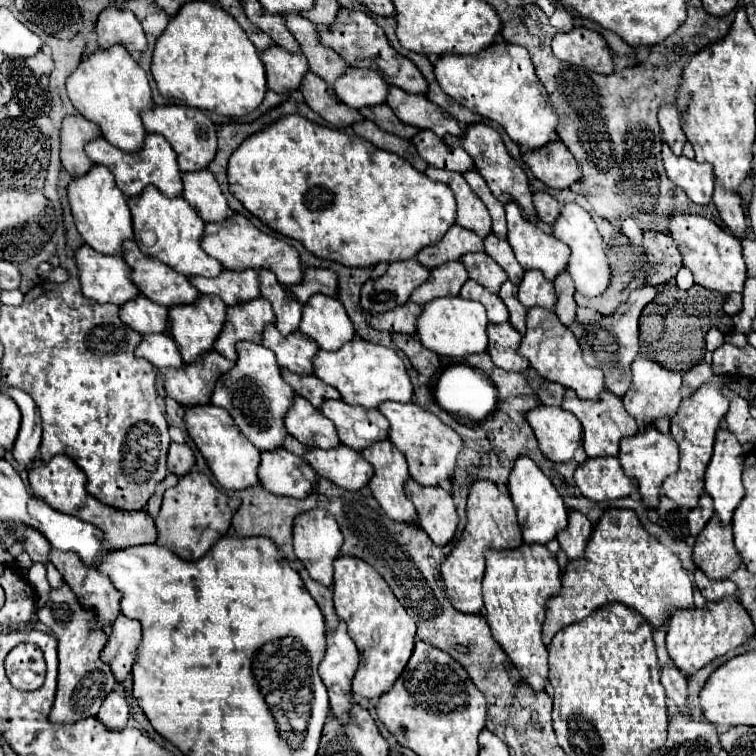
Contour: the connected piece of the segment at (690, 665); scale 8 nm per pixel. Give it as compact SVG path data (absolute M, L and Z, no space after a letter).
M725 599L719 603L707 603L705 609L687 609L673 613L667 631L667 653L675 667L685 675L695 675L701 667L715 661L717 657L745 645L755 635L755 627L747 611L735 599Z

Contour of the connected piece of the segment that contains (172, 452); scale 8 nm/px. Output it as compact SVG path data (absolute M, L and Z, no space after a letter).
M171 443L169 447L169 457L167 457L167 469L171 473L175 473L177 477L183 477L185 473L189 473L195 465L195 457L193 451L189 449L189 445L185 443Z

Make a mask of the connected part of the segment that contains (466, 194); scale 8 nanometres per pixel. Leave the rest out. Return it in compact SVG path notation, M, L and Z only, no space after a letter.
M429 165L425 175L433 181L447 183L453 189L455 199L457 199L457 225L471 229L481 237L491 235L493 223L491 223L489 211L481 203L481 199L469 189L469 185L461 173L453 173L453 171L445 171L445 169L437 169L437 167Z

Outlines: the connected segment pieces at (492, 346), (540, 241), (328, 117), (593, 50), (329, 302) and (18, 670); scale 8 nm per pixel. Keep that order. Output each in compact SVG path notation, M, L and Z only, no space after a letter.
M501 323L501 325L489 325L487 329L489 335L489 347L487 353L491 355L493 363L511 373L525 373L529 367L529 361L517 353L521 345L521 335L513 329L511 323Z
M505 205L505 211L509 227L507 241L521 267L527 271L537 269L549 281L555 281L555 277L567 269L571 249L553 235L547 235L533 223L525 221L517 205Z
M311 71L305 75L305 79L301 83L301 93L303 93L307 105L337 129L355 125L363 119L363 115L357 109L349 109L345 103L341 103L335 97L335 91L321 77L317 77Z
M573 29L553 37L553 53L557 59L581 65L597 73L613 73L613 59L607 41L591 29Z
M313 295L303 307L299 331L317 341L323 351L337 351L353 339L355 329L337 297Z
M17 645L9 659L5 661L7 677L13 687L31 691L43 685L45 679L45 659L41 649L35 645Z

